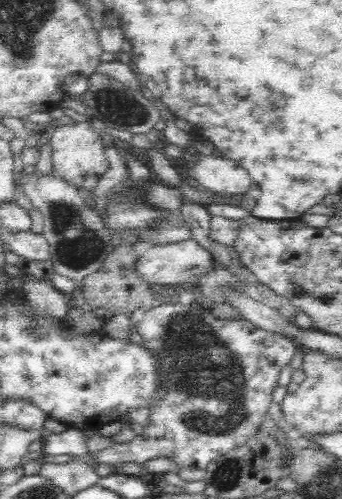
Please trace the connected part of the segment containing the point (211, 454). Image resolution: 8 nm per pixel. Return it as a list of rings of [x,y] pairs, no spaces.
[[[182,295],[176,301],[158,301],[153,303],[153,307],[147,307],[138,315],[135,323],[135,330],[140,335],[141,345],[156,357],[158,363],[158,375],[160,375],[160,387],[156,395],[152,395],[152,403],[148,405],[148,423],[143,426],[141,434],[135,434],[132,441],[120,444],[103,444],[102,447],[95,453],[95,459],[102,463],[144,463],[156,458],[166,458],[174,461],[174,471],[178,472],[186,468],[205,469],[214,460],[226,455],[229,451],[244,445],[247,441],[255,440],[256,437],[262,434],[261,425],[263,417],[268,414],[270,404],[272,403],[272,393],[276,389],[278,378],[282,368],[290,364],[294,355],[298,352],[299,347],[289,337],[282,333],[274,333],[257,328],[249,321],[240,319],[220,319],[212,314],[212,310],[206,309],[201,304],[193,302],[192,295]]]

